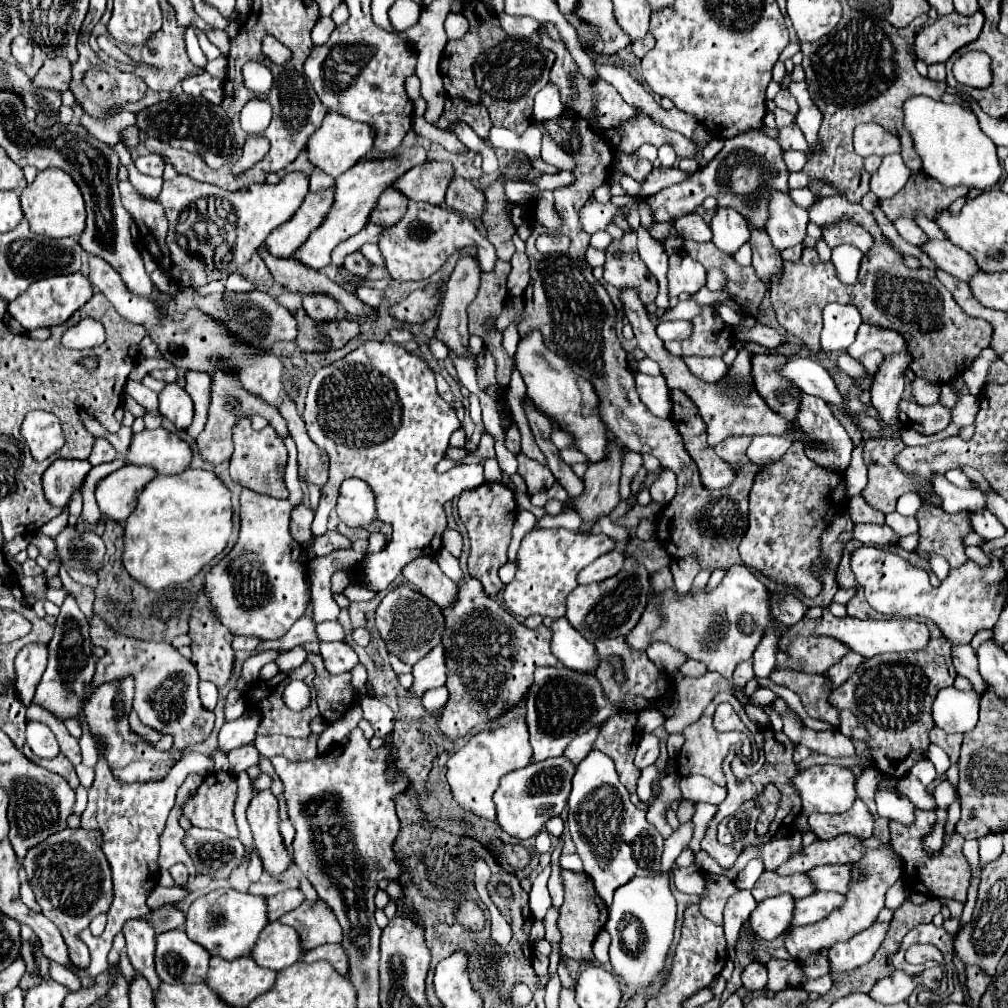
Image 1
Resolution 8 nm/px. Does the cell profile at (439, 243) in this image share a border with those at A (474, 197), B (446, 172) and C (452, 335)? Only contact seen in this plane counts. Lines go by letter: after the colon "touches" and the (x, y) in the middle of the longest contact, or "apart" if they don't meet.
A: touches (458, 212)
B: touches (425, 202)
C: touches (478, 264)

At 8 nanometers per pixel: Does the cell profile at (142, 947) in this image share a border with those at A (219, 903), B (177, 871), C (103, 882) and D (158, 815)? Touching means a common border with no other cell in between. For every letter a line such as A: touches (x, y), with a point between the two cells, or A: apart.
A: apart
B: apart
C: apart
D: touches (129, 920)

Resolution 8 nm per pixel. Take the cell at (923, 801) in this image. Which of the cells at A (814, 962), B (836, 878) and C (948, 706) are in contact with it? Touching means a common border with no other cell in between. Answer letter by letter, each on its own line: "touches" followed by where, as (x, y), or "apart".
A: apart
B: apart
C: apart

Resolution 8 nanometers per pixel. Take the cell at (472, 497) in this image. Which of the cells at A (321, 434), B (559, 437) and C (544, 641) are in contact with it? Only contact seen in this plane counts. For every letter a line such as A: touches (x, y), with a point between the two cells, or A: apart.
A: touches (471, 488)
B: apart
C: touches (481, 585)

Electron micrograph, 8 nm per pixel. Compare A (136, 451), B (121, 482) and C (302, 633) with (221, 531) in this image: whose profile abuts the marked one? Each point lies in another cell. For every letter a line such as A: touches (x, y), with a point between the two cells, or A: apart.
A: touches (173, 474)
B: touches (138, 497)
C: apart

